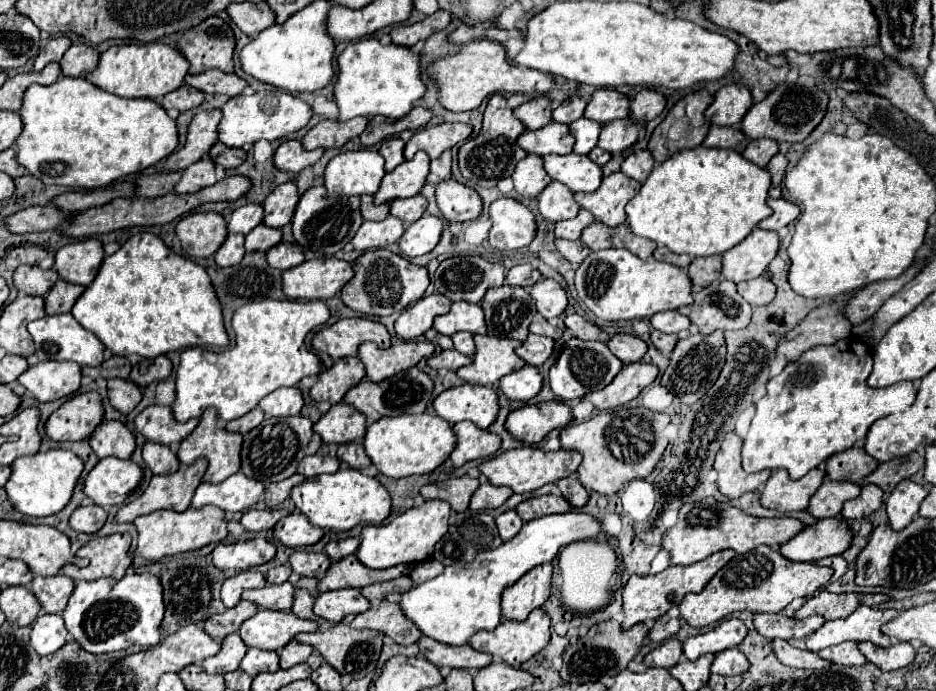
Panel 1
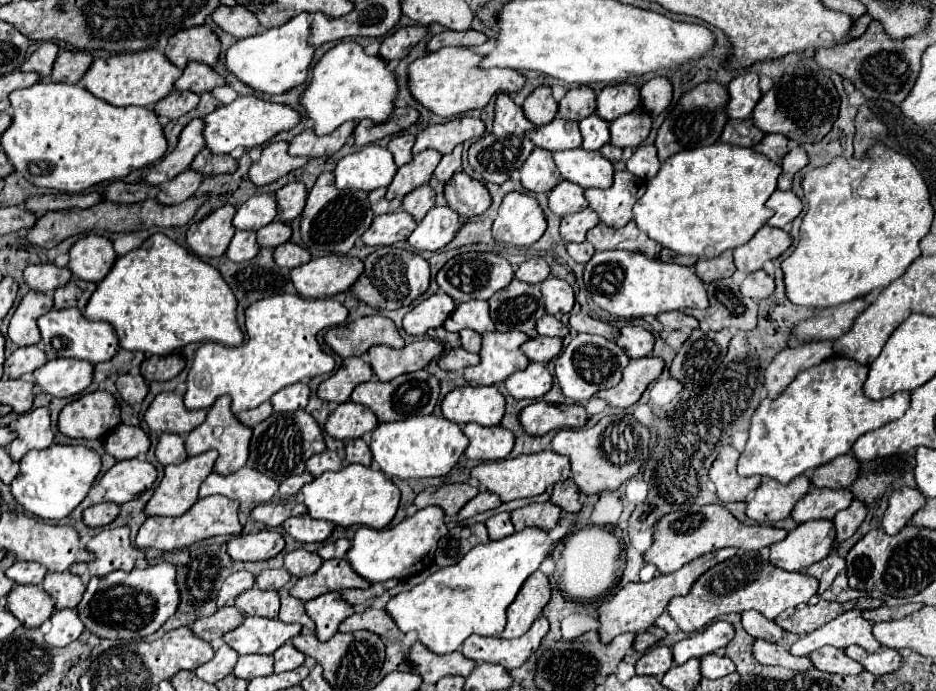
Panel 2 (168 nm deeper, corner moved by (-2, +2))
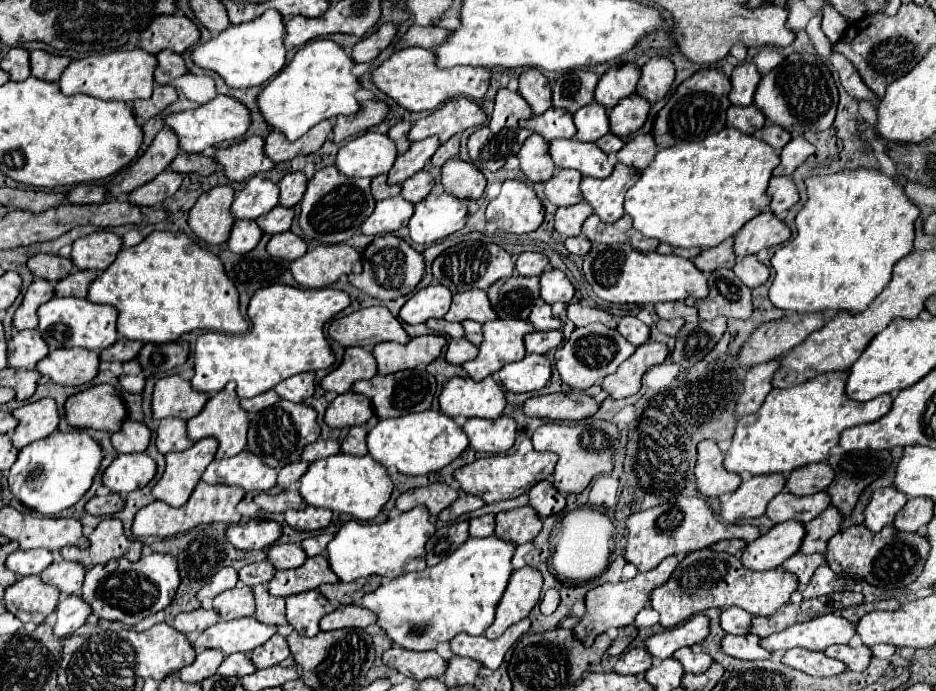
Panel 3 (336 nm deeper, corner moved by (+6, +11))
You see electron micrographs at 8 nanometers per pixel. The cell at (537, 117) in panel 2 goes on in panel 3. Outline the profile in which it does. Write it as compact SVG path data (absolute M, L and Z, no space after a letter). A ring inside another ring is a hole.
M527 70L519 78L519 94L527 100L533 114L543 114L551 106L549 80L539 70Z

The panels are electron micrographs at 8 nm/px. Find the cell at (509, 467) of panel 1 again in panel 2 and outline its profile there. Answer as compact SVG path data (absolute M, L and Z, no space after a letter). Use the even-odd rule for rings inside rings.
M543 451L535 455L519 455L515 459L503 459L495 463L481 463L471 471L471 477L479 481L481 487L485 487L489 493L495 493L503 503L523 497L535 497L541 495L547 487L567 481L571 475L571 463L567 457L557 455L553 451Z

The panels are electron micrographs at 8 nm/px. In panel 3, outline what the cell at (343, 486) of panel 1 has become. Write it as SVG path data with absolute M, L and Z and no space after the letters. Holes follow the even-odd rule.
M339 452L335 456L313 462L299 480L299 492L309 506L329 508L333 512L339 512L337 506L341 506L341 514L351 514L359 520L371 520L381 512L381 508L389 500L393 492L393 482L387 476L387 470L381 464L377 464L369 454L357 458Z

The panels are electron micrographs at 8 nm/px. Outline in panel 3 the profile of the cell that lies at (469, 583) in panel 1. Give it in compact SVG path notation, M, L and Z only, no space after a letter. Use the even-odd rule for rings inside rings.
M495 534L487 538L469 538L463 542L451 556L441 560L435 566L427 566L421 572L409 572L403 576L397 576L393 580L383 582L375 592L363 596L363 606L377 614L377 624L389 634L389 638L407 650L435 650L439 642L447 642L455 638L461 632L467 634L483 634L495 620L495 608L501 602L501 596L509 584L509 578L513 574L511 558L515 554L517 544L511 540L503 540Z

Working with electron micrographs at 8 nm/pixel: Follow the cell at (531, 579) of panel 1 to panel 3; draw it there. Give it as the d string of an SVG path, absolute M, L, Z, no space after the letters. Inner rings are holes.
M523 566L511 574L509 586L497 604L495 622L487 628L487 638L499 638L511 624L529 616L531 608L539 600L543 576L531 566Z

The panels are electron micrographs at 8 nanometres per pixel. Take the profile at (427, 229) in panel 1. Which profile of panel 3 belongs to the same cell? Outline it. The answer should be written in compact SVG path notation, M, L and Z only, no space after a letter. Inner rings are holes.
M429 194L415 206L409 236L417 244L433 244L465 226L467 202L449 194Z

